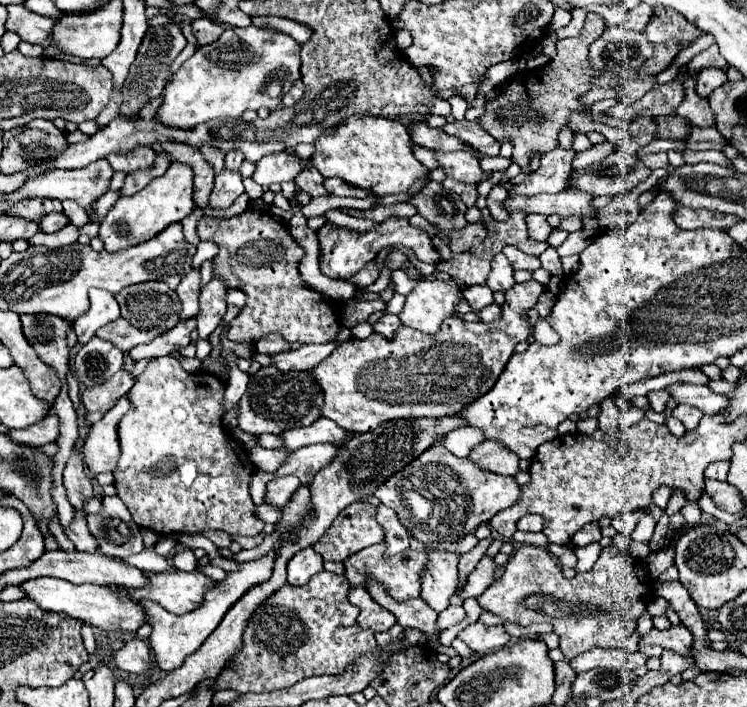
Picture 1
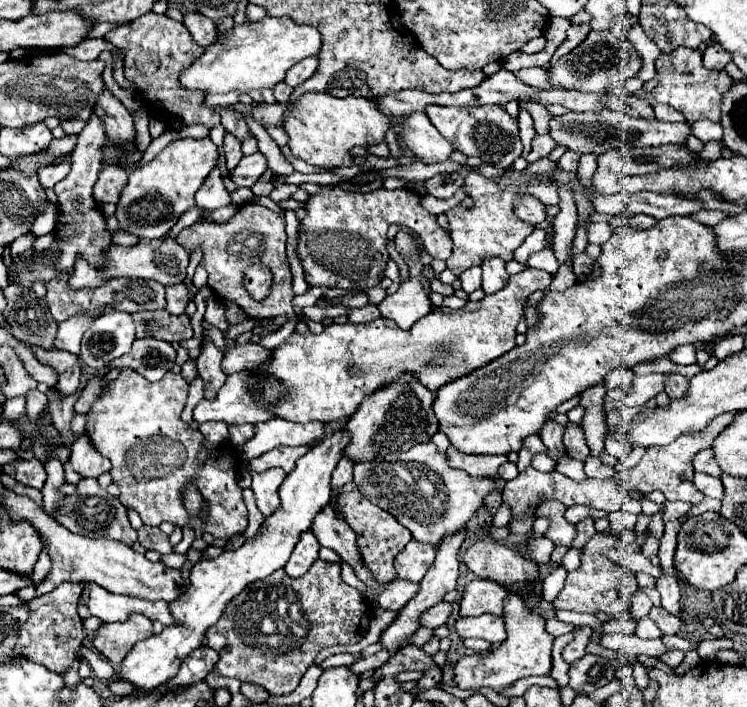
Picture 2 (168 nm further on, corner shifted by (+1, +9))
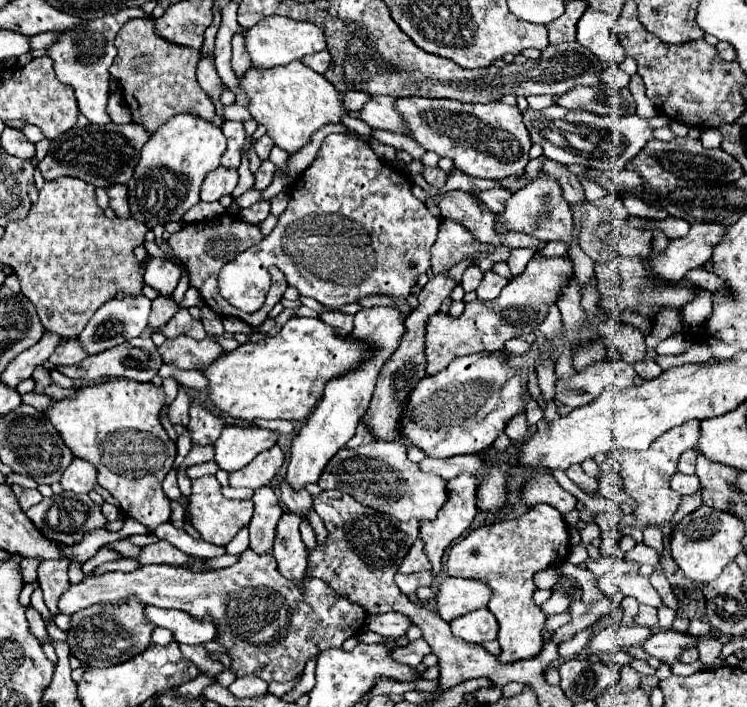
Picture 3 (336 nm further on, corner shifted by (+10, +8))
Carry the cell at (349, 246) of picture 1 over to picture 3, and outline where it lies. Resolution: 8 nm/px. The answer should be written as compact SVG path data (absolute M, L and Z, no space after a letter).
M330 134L320 146L318 158L304 170L290 190L290 202L284 214L278 218L274 230L256 246L240 252L234 260L224 264L218 274L220 296L242 312L256 312L270 288L268 266L278 266L288 284L294 286L300 296L318 300L328 310L338 310L344 304L358 302L372 294L394 296L402 318L414 310L406 298L412 294L420 274L430 268L430 248L438 236L440 218L432 216L424 202L414 198L412 182L404 170L380 160L370 144L348 134Z

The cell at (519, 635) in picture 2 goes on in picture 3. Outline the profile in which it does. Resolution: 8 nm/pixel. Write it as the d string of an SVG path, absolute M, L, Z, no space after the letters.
M536 504L530 512L520 518L476 528L468 534L468 538L460 538L450 548L448 576L482 580L492 590L488 610L498 618L500 624L500 662L516 662L540 654L542 630L546 626L548 616L532 600L536 586L534 574L528 574L528 566L534 566L534 570L544 570L554 564L560 564L568 558L570 548L572 546L568 542L568 526L562 514L550 504Z

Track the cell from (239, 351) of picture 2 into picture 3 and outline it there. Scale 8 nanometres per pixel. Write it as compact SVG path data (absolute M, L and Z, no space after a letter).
M186 336L166 340L162 346L158 346L158 350L162 356L162 364L172 364L182 370L206 366L224 354L224 348L212 338L194 340Z

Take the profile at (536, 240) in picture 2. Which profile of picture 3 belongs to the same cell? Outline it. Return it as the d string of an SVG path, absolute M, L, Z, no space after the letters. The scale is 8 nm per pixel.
M516 248L512 250L508 258L508 266L512 270L512 276L520 276L528 264L528 260L536 254L536 248Z

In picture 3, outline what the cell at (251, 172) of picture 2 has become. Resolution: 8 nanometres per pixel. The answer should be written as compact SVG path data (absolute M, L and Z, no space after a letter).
M216 168L214 172L210 172L202 184L202 192L200 192L200 200L204 202L216 202L226 194L232 194L232 190L238 184L238 172L236 170L228 170L228 168Z

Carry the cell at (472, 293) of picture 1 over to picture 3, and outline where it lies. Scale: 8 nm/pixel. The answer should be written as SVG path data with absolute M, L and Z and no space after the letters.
M472 266L472 268L468 268L468 270L464 272L460 286L464 288L464 292L472 292L472 290L476 290L476 288L478 288L478 284L480 284L482 276L484 276L484 272L480 272L480 270L476 270L476 268Z

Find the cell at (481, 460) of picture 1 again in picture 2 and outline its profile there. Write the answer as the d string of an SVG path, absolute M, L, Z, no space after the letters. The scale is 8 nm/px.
M447 449L449 465L455 469L463 469L473 477L495 477L497 469L507 463L507 455L467 455L457 449Z

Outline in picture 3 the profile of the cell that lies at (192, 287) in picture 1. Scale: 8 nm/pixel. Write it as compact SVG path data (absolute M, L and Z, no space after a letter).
M162 296L154 298L152 300L152 312L148 318L148 326L156 328L156 330L164 328L170 322L170 318L176 314L176 310L178 310L178 306L172 298L162 298Z

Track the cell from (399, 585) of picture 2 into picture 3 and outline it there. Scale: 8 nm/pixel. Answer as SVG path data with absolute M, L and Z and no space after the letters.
M414 572L414 574L396 574L396 584L402 590L402 594L410 596L420 586L432 586L436 582L436 576L432 572Z

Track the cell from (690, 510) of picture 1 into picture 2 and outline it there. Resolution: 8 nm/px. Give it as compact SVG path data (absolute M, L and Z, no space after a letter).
M665 501L665 509L663 509L663 511L665 511L665 521L689 513L691 507L693 507L693 505L689 505L689 503L685 503L685 501Z

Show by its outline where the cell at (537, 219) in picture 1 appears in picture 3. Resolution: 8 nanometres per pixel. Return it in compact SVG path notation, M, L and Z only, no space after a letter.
M496 186L496 188L490 188L490 190L478 192L478 198L480 198L480 202L482 202L490 212L498 214L500 210L504 210L506 200L510 198L510 190Z

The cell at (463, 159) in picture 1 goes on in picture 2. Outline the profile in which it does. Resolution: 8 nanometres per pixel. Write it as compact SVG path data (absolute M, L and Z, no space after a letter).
M411 113L403 119L405 131L399 135L401 145L413 151L415 159L421 163L443 163L451 159L451 153L455 151L441 133L431 125L429 117L425 113Z

